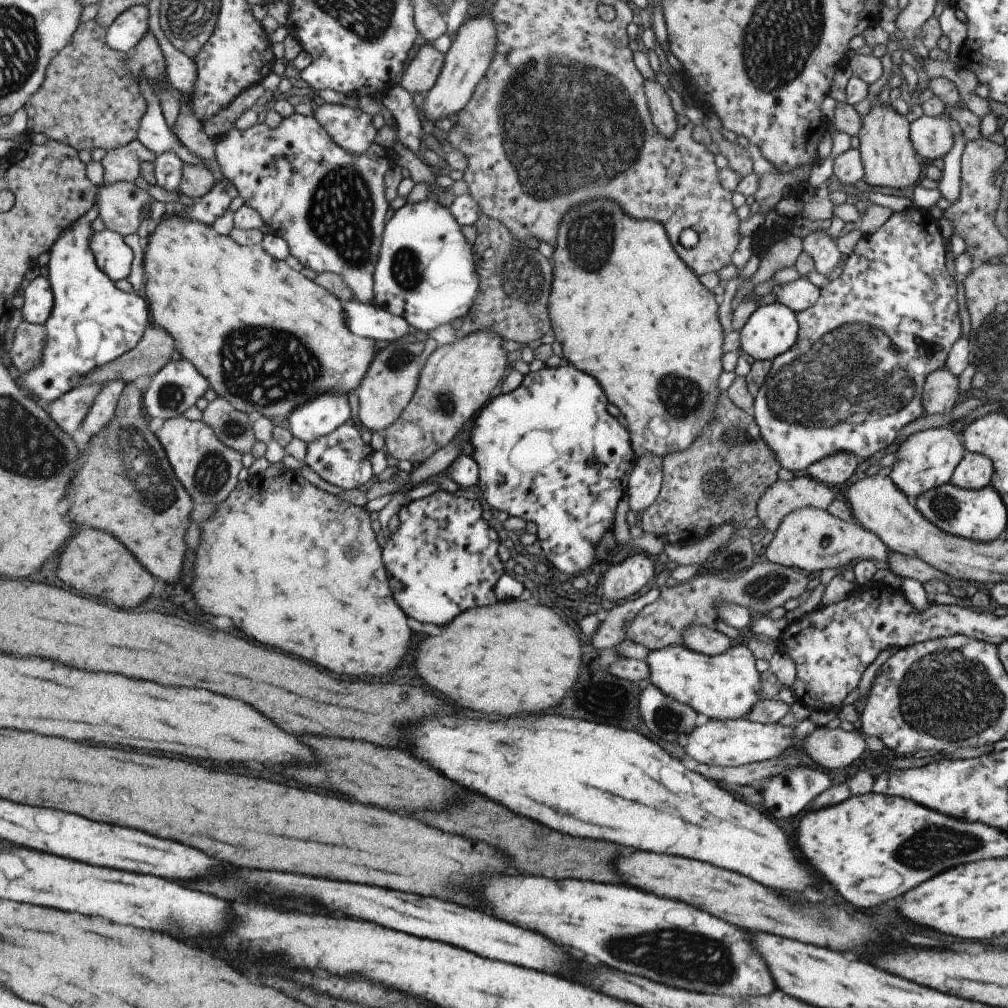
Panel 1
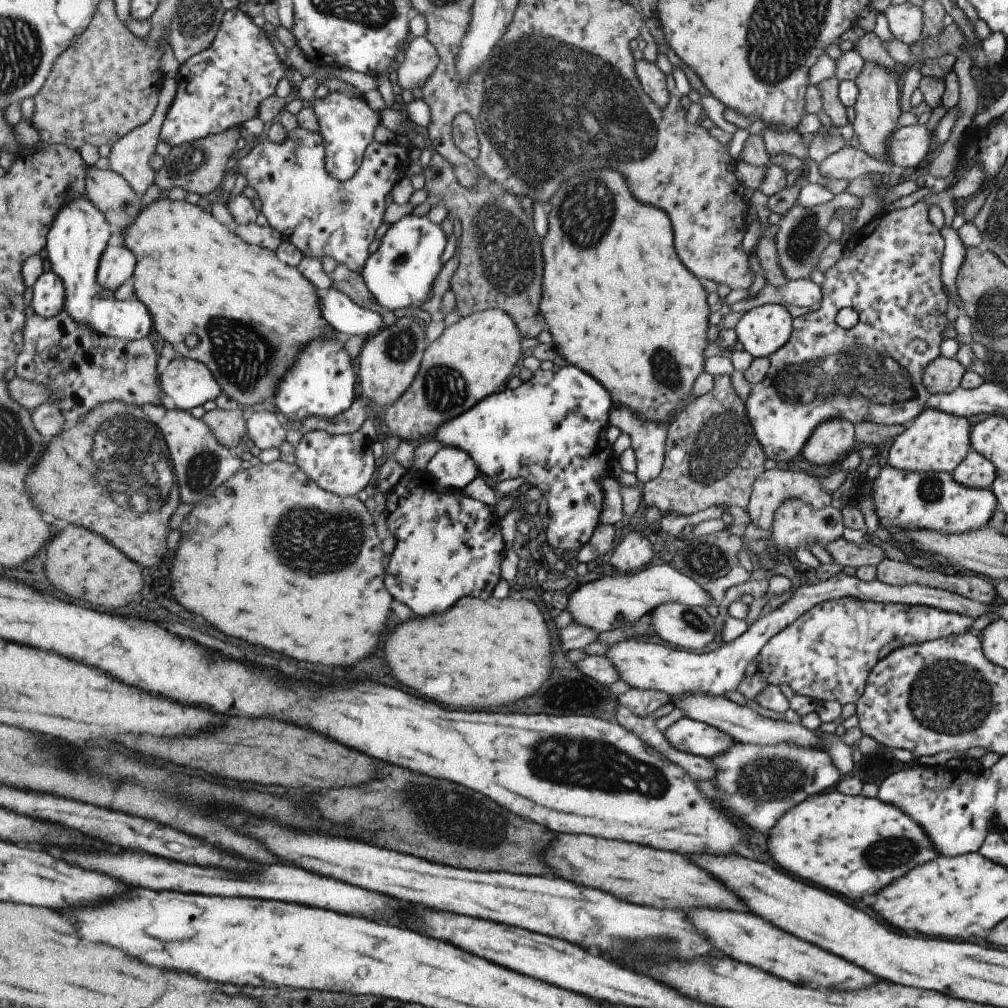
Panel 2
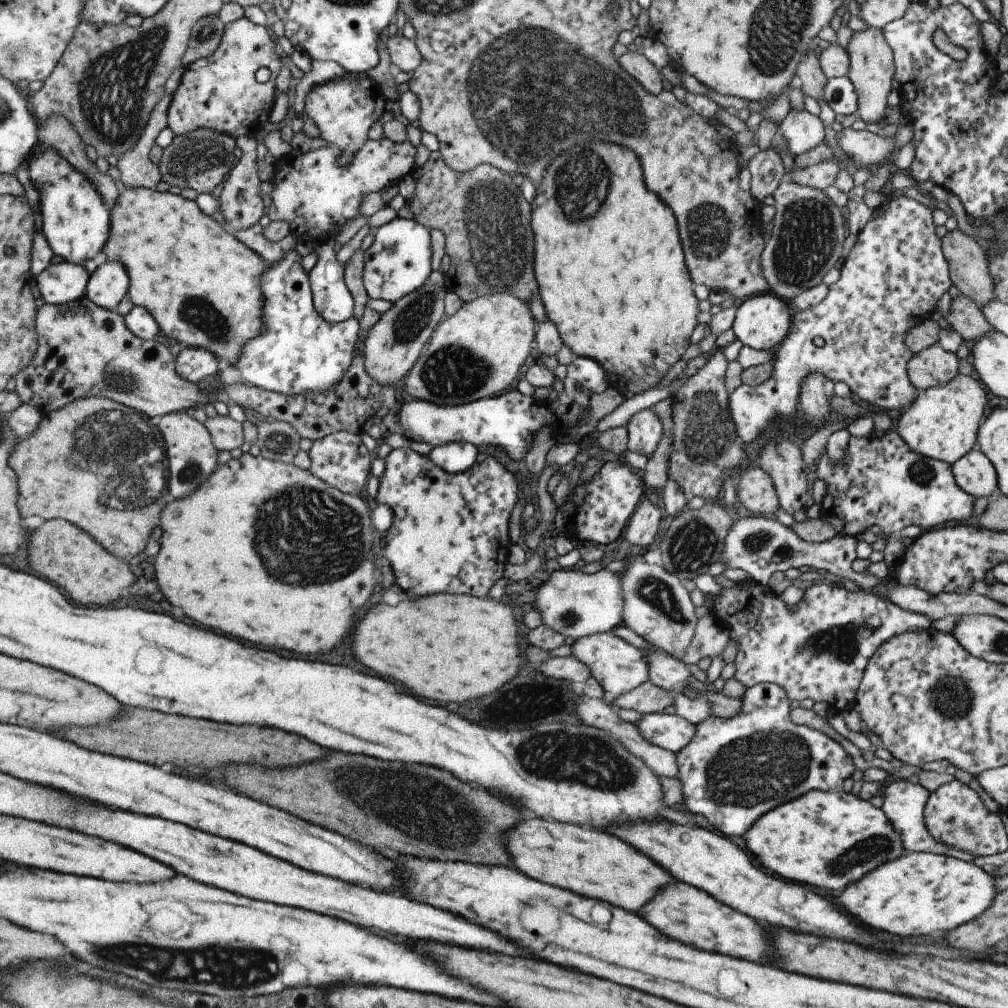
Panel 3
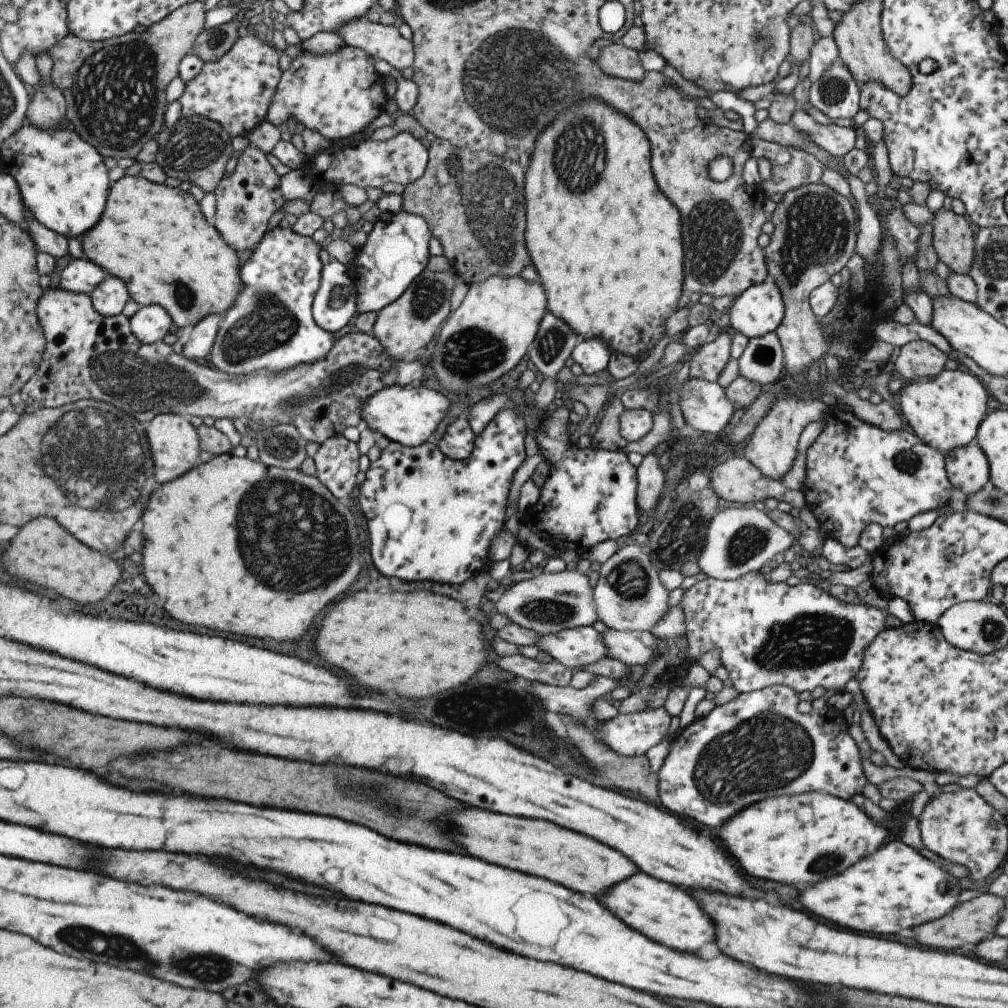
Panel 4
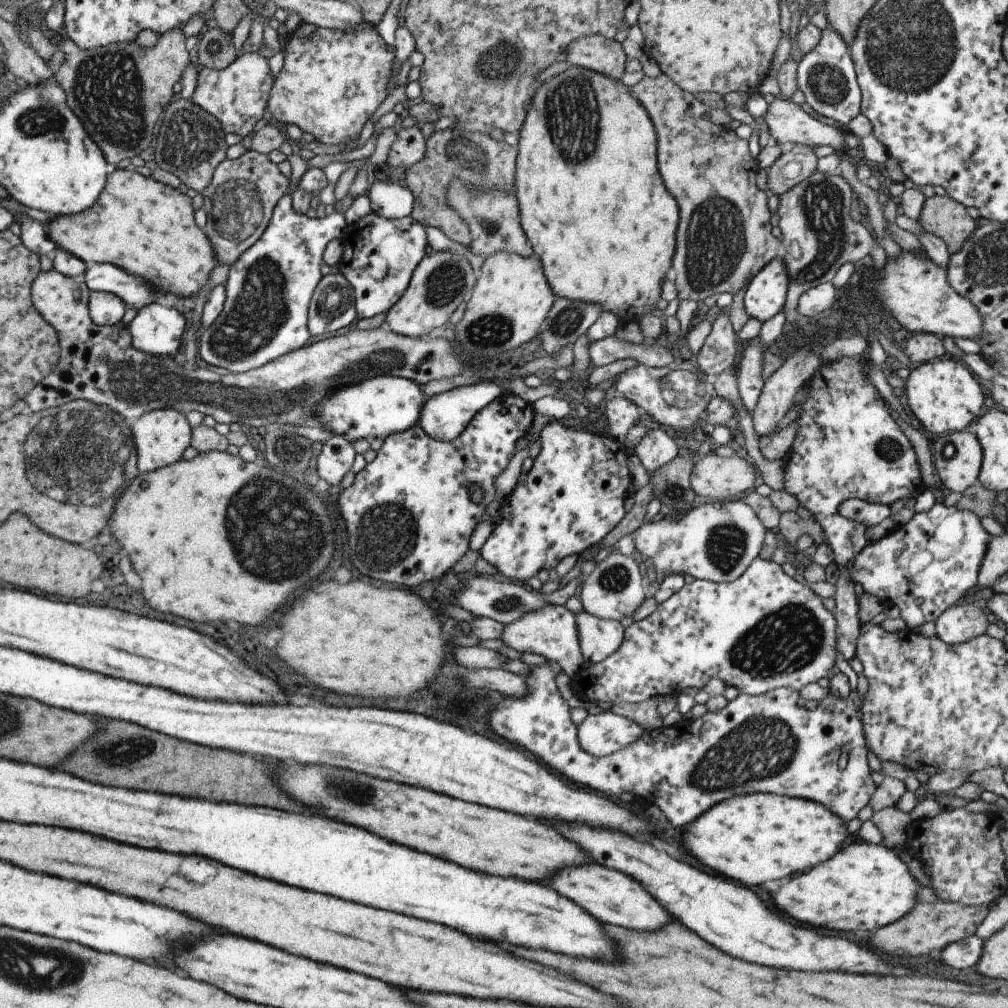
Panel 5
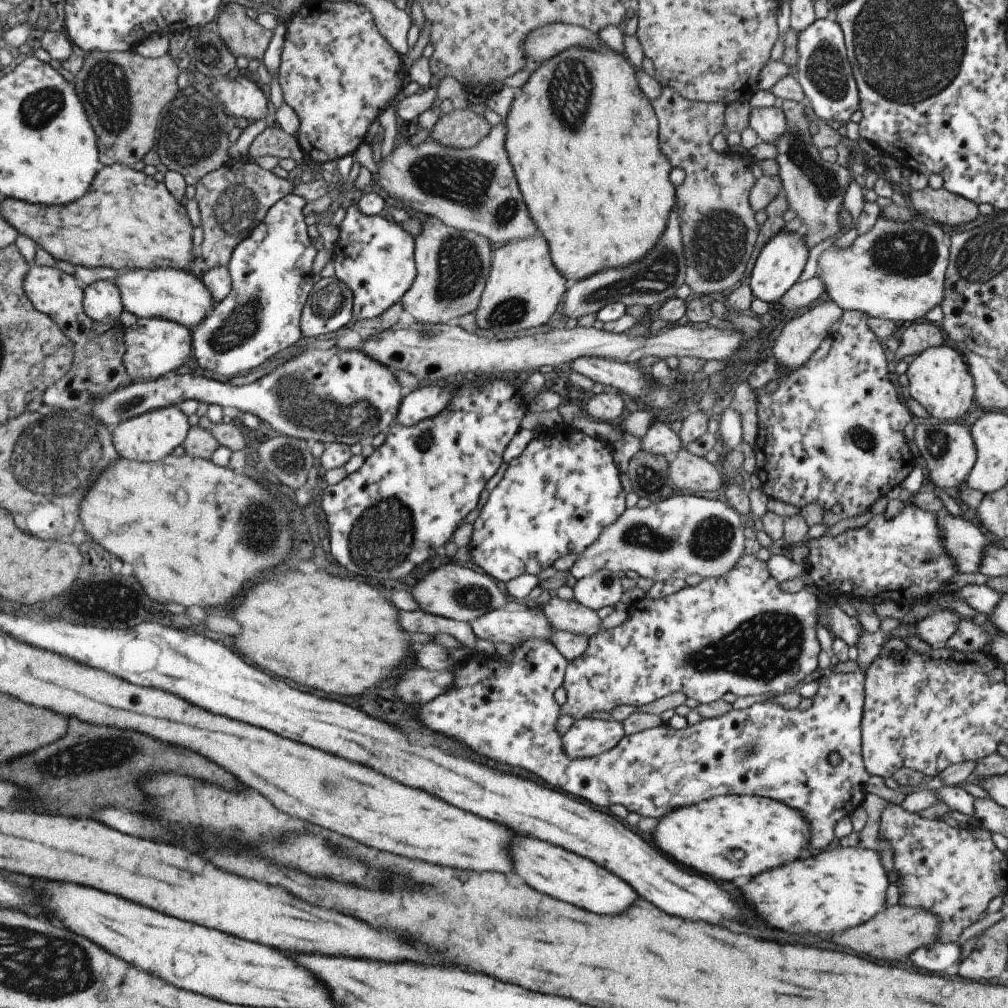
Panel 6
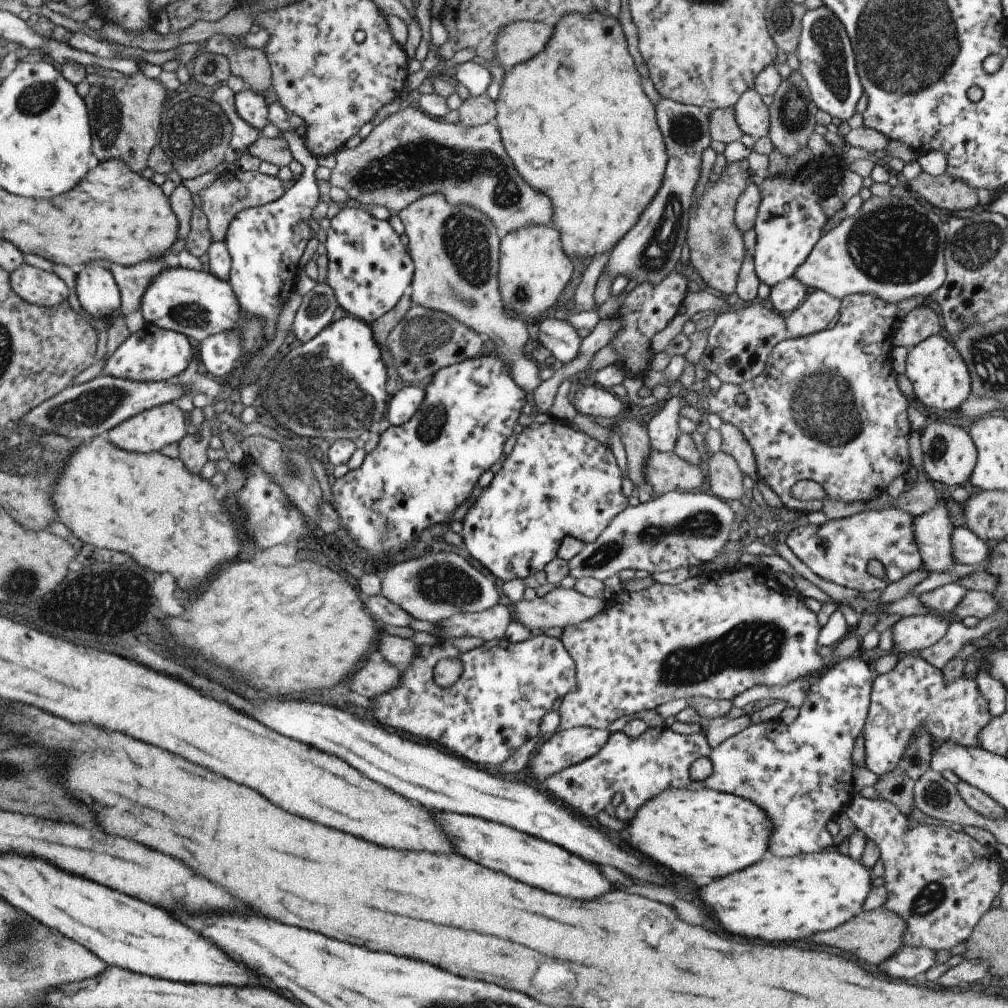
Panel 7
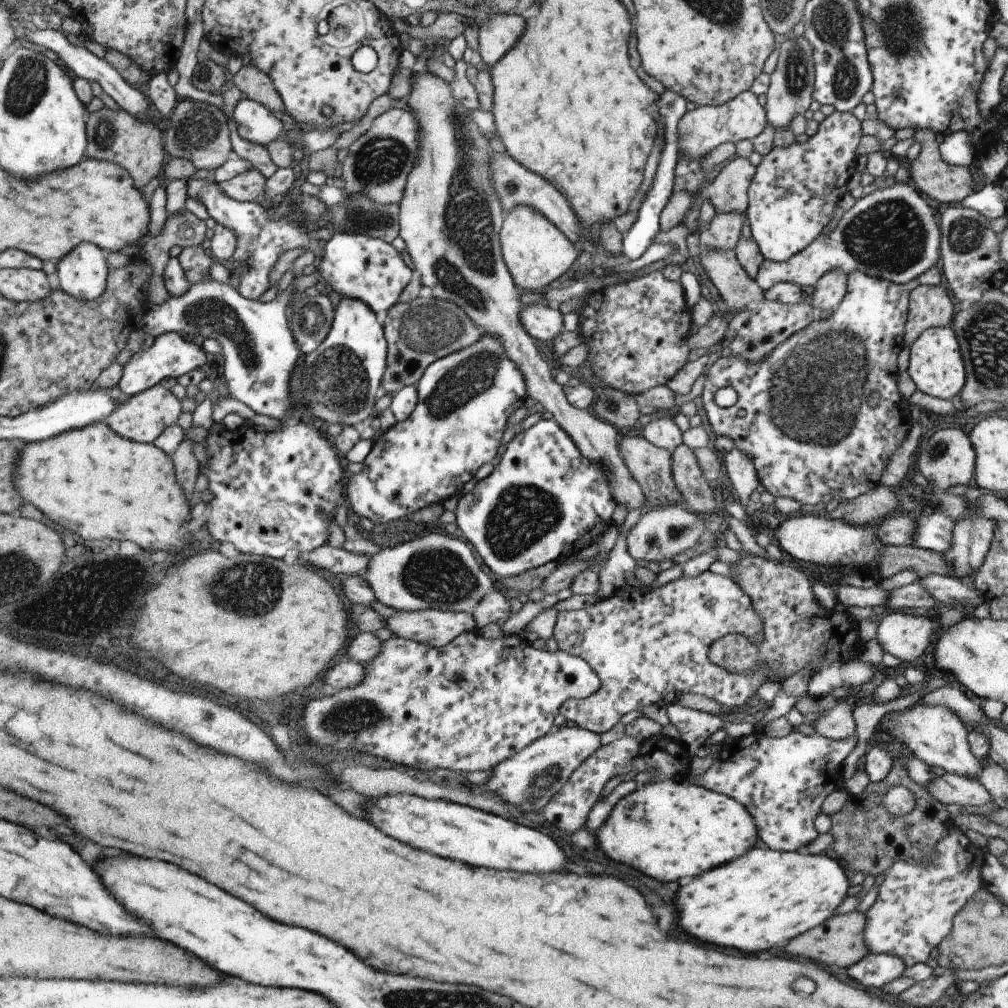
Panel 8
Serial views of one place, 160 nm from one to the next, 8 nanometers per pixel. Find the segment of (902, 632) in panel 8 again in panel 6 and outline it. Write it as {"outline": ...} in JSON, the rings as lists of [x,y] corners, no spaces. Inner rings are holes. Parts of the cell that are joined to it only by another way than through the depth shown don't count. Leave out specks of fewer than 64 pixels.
{"outline":[[[944,608],[927,615],[922,621],[912,623],[912,631],[931,649],[942,649],[943,643],[957,630],[960,618],[954,611]]]}

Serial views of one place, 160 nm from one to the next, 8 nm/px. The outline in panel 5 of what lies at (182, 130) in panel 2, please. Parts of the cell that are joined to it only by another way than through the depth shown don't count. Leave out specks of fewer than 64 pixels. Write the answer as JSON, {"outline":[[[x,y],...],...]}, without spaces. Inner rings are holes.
{"outline":[[[247,52],[237,56],[222,70],[199,68],[197,85],[189,102],[213,116],[224,134],[237,134],[245,141],[253,132],[256,122],[267,113],[268,96],[274,83],[267,60],[258,52]]]}

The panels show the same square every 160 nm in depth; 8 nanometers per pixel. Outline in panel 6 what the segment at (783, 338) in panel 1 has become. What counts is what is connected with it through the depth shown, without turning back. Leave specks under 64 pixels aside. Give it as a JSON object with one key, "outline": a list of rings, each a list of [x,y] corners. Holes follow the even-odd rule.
{"outline":[[[781,229],[775,232],[761,248],[747,280],[753,299],[757,298],[757,300],[775,307],[785,292],[788,292],[799,278],[807,258],[807,246],[805,246],[805,240],[800,232],[783,232]]]}

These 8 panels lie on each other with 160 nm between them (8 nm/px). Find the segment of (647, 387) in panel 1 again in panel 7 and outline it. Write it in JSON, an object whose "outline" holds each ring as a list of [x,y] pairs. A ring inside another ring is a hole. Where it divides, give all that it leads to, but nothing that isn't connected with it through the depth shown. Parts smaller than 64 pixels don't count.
{"outline":[[[594,10],[589,12],[587,16],[583,16],[579,12],[565,14],[554,25],[545,48],[535,54],[533,58],[515,64],[512,71],[503,76],[503,84],[501,84],[499,94],[494,102],[496,116],[493,123],[499,130],[503,149],[517,170],[517,174],[521,176],[525,184],[529,184],[529,188],[533,192],[541,192],[541,196],[545,196],[551,202],[549,226],[557,230],[561,250],[569,260],[587,260],[593,258],[594,255],[609,251],[611,246],[615,248],[616,242],[624,237],[623,234],[628,233],[639,222],[641,212],[647,210],[647,204],[653,202],[653,196],[657,196],[657,190],[661,188],[661,180],[663,180],[665,172],[666,151],[663,136],[655,120],[653,104],[643,93],[641,80],[633,65],[633,60],[627,52],[626,40],[621,31],[620,23],[613,16],[603,16]]]}

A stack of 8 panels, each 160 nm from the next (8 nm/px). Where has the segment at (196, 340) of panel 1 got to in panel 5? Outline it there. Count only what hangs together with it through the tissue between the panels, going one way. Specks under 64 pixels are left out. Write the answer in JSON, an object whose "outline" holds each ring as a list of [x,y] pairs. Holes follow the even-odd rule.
{"outline":[[[110,169],[101,196],[91,208],[75,216],[50,216],[45,230],[56,248],[73,254],[81,262],[87,265],[107,263],[125,274],[139,276],[162,295],[176,296],[176,299],[166,297],[162,301],[178,302],[188,308],[192,306],[193,295],[197,296],[217,266],[209,238],[194,221],[191,200],[179,190],[145,178],[139,172]]]}

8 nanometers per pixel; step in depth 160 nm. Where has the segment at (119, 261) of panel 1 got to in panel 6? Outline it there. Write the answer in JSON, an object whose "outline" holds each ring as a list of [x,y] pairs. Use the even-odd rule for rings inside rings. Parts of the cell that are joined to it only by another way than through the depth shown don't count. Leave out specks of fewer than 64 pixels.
{"outline":[[[109,280],[83,286],[83,312],[93,322],[113,326],[122,311],[119,290]]]}

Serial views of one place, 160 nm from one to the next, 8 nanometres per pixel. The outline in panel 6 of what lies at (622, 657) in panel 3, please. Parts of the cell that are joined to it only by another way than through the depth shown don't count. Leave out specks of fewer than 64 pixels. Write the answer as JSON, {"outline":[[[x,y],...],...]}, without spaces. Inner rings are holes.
{"outline":[[[510,600],[507,604],[503,604],[501,608],[487,612],[487,614],[483,614],[483,616],[473,620],[469,623],[469,628],[473,631],[473,635],[481,640],[486,640],[493,645],[503,643],[512,648],[517,648],[517,646],[521,646],[521,643],[527,642],[527,640],[539,639],[549,642],[550,634],[555,631],[555,628],[547,620],[549,618],[535,604],[526,600]]]}

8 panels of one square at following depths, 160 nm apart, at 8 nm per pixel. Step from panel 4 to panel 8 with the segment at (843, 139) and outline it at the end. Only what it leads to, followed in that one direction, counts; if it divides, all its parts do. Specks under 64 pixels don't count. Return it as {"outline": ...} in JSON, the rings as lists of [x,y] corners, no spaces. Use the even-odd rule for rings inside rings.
{"outline":[[[749,90],[736,94],[732,99],[720,105],[701,105],[680,118],[676,125],[678,154],[688,159],[701,159],[710,150],[722,142],[737,142],[752,139],[767,125],[764,107],[759,105],[757,97]]]}

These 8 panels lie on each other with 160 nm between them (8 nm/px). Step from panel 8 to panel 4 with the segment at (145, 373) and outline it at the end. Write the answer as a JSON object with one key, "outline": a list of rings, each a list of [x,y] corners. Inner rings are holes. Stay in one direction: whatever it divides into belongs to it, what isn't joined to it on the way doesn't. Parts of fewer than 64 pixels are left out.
{"outline":[[[158,304],[139,307],[128,319],[133,336],[143,344],[161,341],[172,325],[168,312]]]}

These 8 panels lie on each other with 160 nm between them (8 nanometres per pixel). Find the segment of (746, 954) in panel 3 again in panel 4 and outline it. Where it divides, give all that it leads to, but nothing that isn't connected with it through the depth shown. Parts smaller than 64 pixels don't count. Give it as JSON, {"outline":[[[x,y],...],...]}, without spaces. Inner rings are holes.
{"outline":[[[641,872],[629,876],[629,880],[621,880],[621,884],[613,884],[609,892],[597,896],[597,902],[605,904],[605,908],[609,908],[619,920],[625,920],[629,928],[635,928],[643,936],[649,936],[649,940],[657,940],[659,944],[665,944],[673,950],[695,952],[713,940],[711,920],[683,890],[649,878]]]}

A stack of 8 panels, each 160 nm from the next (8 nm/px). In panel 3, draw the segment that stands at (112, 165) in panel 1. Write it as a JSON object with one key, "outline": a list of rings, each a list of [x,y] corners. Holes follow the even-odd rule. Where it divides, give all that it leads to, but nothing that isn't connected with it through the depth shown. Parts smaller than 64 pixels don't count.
{"outline":[[[163,95],[149,115],[142,135],[132,146],[132,149],[118,159],[116,167],[121,174],[121,187],[155,188],[161,181],[158,166],[149,160],[149,150],[154,144],[155,137],[166,126],[166,114],[171,95]]]}

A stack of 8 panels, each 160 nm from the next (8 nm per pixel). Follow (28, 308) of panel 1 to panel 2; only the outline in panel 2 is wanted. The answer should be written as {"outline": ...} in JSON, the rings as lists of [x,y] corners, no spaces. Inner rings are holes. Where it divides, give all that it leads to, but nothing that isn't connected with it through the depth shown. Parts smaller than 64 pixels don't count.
{"outline":[[[43,271],[29,290],[30,306],[39,316],[52,317],[62,309],[64,286],[53,271]]]}

